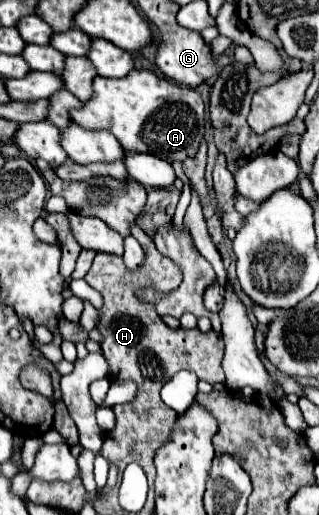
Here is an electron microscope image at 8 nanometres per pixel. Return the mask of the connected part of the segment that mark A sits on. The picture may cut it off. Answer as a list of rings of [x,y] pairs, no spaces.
[[[132,71],[122,79],[96,77],[94,95],[82,109],[72,111],[74,123],[84,129],[106,129],[128,149],[128,153],[148,153],[166,161],[194,157],[204,133],[204,101],[196,89],[180,87],[152,71]]]

